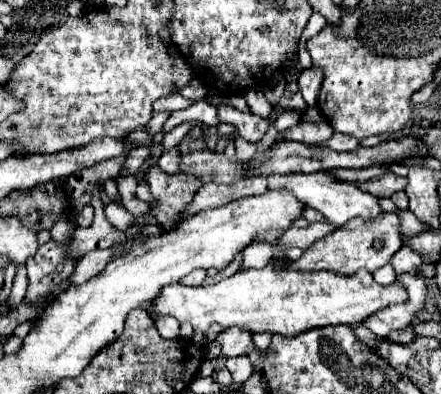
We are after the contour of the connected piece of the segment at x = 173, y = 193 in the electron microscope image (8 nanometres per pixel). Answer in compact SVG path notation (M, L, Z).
M157 167L149 169L147 175L143 175L143 179L147 181L153 197L159 203L157 207L151 207L151 213L159 219L159 223L165 229L175 229L175 225L183 219L183 209L201 189L201 181L185 173L161 175Z

